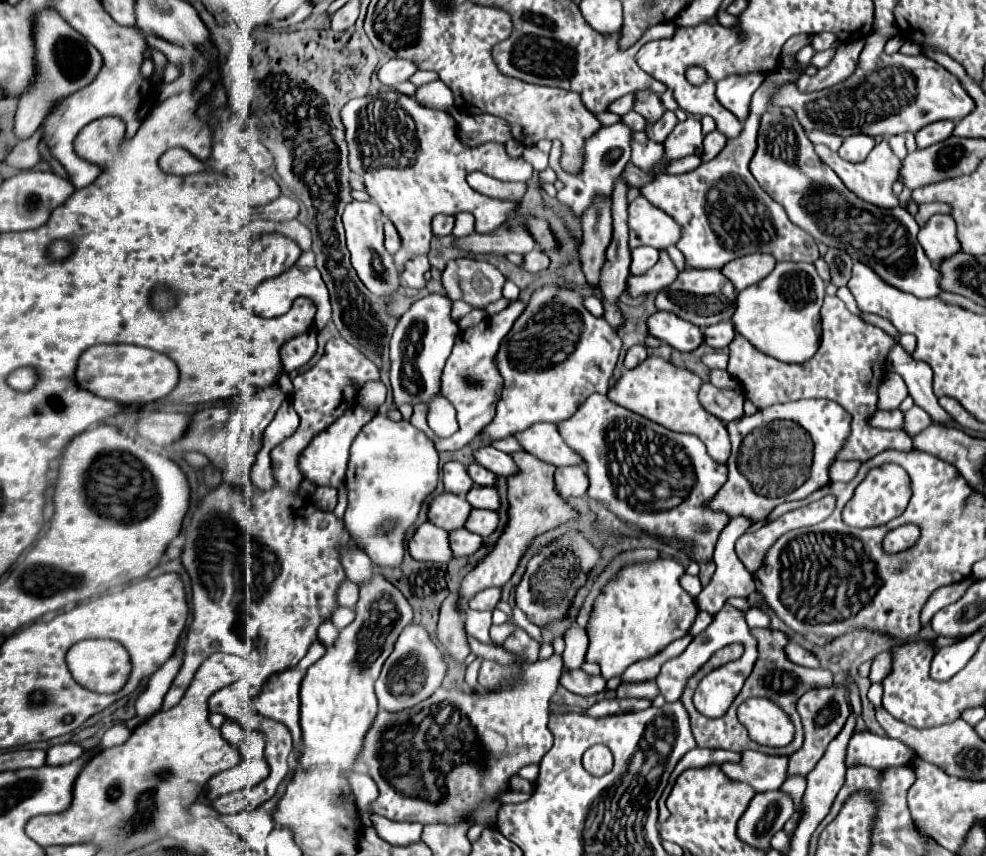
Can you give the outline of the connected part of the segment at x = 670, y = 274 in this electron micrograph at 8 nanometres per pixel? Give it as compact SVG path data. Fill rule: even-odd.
M661 250L661 258L659 262L647 270L643 276L629 276L627 278L627 294L631 298L637 298L641 294L651 294L651 292L659 292L665 286L669 286L675 278L677 278L677 268L673 266L673 262L669 260L667 252Z

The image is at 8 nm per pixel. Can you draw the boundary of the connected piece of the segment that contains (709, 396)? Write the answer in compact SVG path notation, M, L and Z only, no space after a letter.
M705 382L699 392L699 402L705 406L705 410L715 414L723 422L731 422L743 416L743 400L743 392L721 390L711 382Z

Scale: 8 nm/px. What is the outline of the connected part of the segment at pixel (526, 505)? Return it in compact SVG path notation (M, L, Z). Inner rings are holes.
M517 452L517 454L513 454L513 460L519 466L519 474L515 474L515 478L507 478L509 480L509 504L511 504L511 508L509 508L509 526L507 526L505 534L501 536L501 540L497 542L493 554L487 554L473 568L473 574L467 574L465 582L461 582L459 604L457 604L457 610L459 610L461 616L465 616L467 602L469 602L469 598L473 598L473 594L477 594L477 592L481 592L485 588L501 588L513 576L519 558L523 556L529 542L537 534L553 530L561 522L575 516L575 510L555 492L555 486L553 486L555 466L553 464L539 460L529 452Z

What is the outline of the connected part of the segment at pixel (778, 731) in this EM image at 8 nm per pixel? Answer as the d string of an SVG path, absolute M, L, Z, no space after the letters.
M751 698L737 708L739 722L747 728L751 740L765 746L787 746L795 736L789 716L769 698Z

